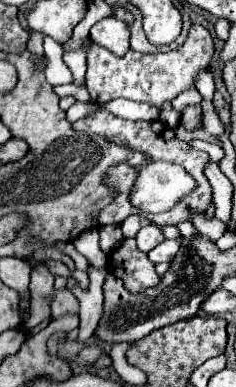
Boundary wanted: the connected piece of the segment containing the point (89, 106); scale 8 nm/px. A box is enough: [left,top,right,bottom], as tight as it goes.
[67,101,93,123]

